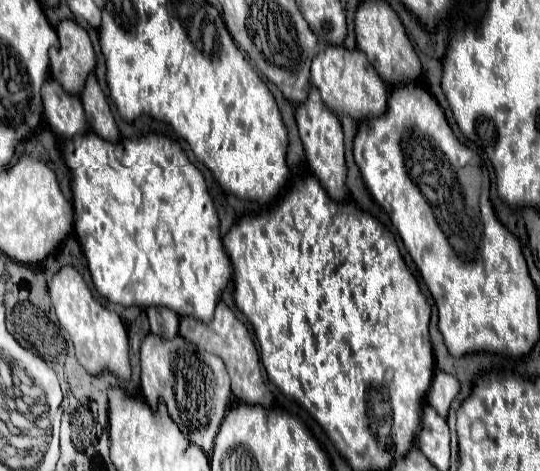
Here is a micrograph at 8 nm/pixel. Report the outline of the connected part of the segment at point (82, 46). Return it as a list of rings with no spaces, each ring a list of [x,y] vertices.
[[[71,19],[57,25],[61,47],[51,53],[51,75],[71,95],[81,95],[87,75],[95,71],[97,59],[87,31]]]

